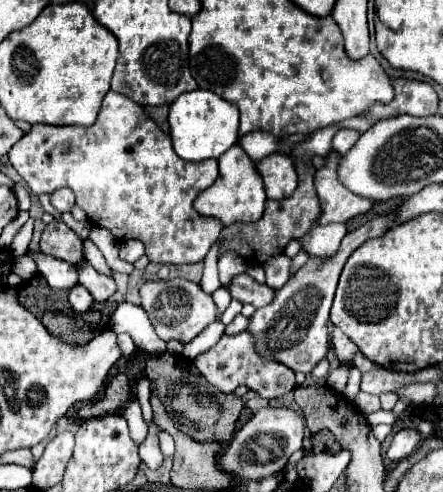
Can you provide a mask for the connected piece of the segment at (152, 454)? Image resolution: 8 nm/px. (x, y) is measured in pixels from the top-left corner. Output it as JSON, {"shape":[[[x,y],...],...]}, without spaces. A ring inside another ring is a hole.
{"shape":[[[154,423],[154,425],[150,427],[150,435],[148,435],[146,441],[140,445],[140,459],[142,459],[142,463],[146,463],[146,467],[148,467],[150,471],[160,469],[160,465],[162,465],[162,451],[160,451],[160,447],[158,447],[158,437],[156,437],[158,431],[160,431],[160,427]]]}

